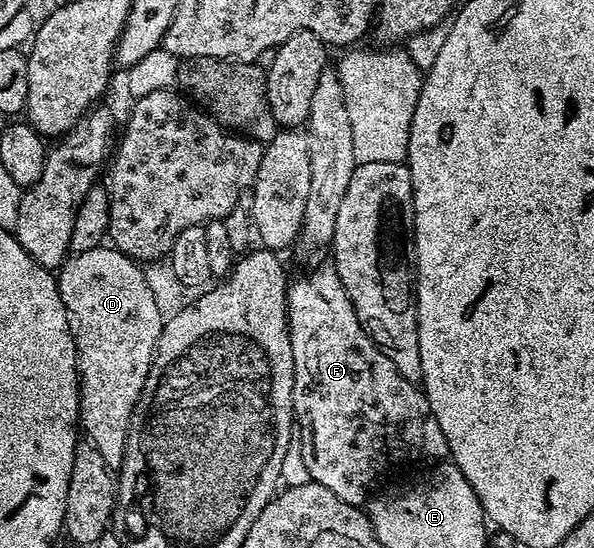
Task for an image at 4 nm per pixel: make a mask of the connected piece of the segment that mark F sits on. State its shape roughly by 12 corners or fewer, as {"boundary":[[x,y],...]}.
{"boundary":[[332,265],[286,306],[313,482],[356,507],[449,456]]}

